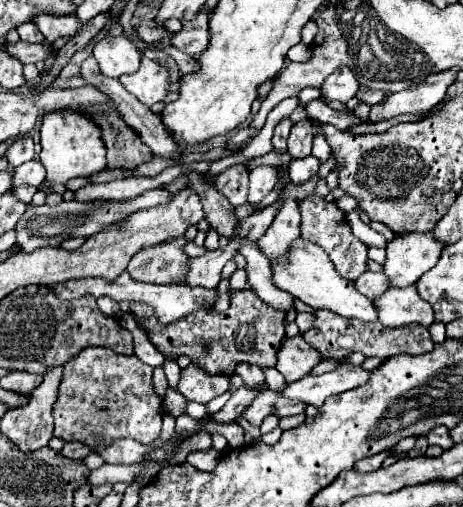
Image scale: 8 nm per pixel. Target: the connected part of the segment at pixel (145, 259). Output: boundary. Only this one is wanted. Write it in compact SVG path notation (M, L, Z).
M180 237L160 247L148 247L148 251L140 251L140 255L132 257L128 273L132 279L144 283L180 283L188 263L184 245L186 239Z

